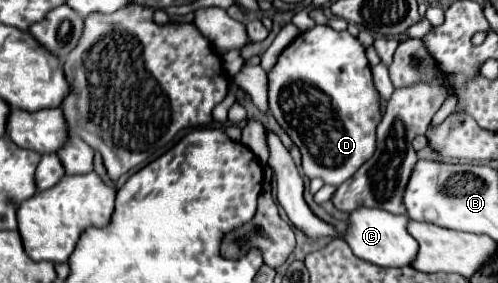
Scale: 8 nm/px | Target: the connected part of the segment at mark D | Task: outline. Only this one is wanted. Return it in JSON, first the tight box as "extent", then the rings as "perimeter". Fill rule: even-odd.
{"extent":[268,25,382,185],"perimeter":[[[316,25],[310,31],[304,31],[302,35],[298,35],[278,57],[278,63],[272,67],[272,71],[268,73],[268,103],[270,103],[270,113],[274,115],[274,119],[278,121],[278,125],[290,135],[290,139],[294,141],[294,145],[300,149],[302,153],[302,169],[306,173],[306,177],[320,177],[324,183],[328,185],[342,185],[354,171],[358,171],[358,167],[374,153],[374,139],[376,139],[376,127],[382,119],[380,109],[378,109],[378,91],[374,89],[372,83],[372,71],[364,53],[364,47],[360,45],[360,41],[356,37],[352,37],[348,31],[334,31],[328,25]]]}

